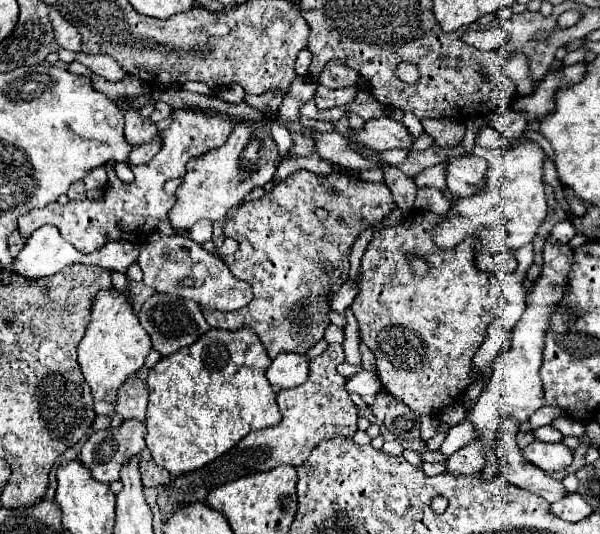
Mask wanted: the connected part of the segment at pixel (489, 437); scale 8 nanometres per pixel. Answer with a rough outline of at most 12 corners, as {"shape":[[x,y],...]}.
{"shape":[[545,242],[513,348],[471,406],[477,438],[447,472],[479,474],[505,414],[543,406],[539,378],[551,312],[567,290],[569,244]]}

